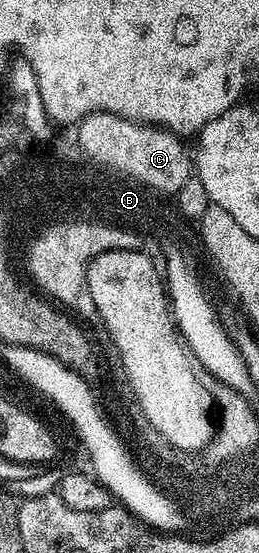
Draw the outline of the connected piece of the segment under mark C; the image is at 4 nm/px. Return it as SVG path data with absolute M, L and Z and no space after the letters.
M90 113L87 117L82 117L79 122L81 128L81 145L85 149L91 149L93 157L97 161L105 161L105 165L117 165L117 168L126 168L127 172L133 173L133 177L138 177L141 181L148 181L150 185L155 185L160 189L179 189L183 183L191 176L191 153L185 150L185 145L180 136L170 133L167 129L162 129L160 125L147 125L143 121L129 121L125 117L120 117L114 113Z

